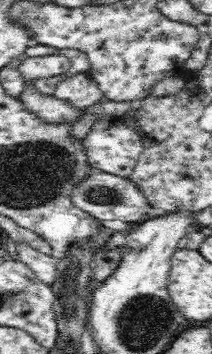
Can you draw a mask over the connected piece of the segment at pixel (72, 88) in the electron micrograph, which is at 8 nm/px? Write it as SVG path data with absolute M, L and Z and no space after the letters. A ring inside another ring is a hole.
M78 73L65 78L55 86L54 94L60 100L70 101L80 111L92 107L104 97L90 73Z

